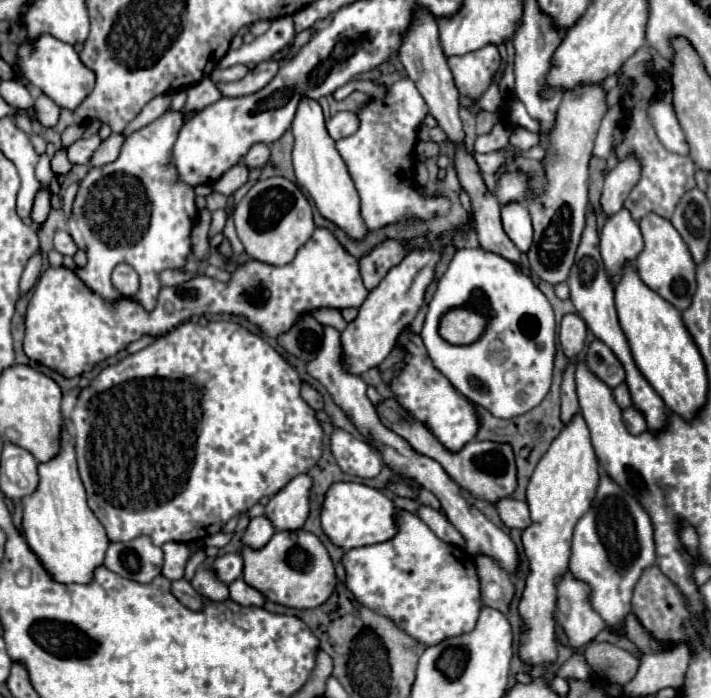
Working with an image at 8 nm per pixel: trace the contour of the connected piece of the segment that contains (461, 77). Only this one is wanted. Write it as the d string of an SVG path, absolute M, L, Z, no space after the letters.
M488 45L462 57L448 57L448 65L458 91L476 99L488 89L488 73L498 71L500 55L494 45Z

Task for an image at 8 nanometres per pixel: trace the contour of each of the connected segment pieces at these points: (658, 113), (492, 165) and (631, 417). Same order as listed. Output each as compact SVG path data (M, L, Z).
M658 101L654 103L654 107L650 107L648 113L650 113L650 123L654 125L656 135L662 141L662 145L672 153L688 155L688 143L684 139L684 133L680 129L672 103Z
M500 149L500 151L488 153L488 155L482 155L482 153L476 153L476 151L474 151L472 157L474 157L474 161L478 163L480 171L484 171L484 173L496 173L498 167L502 165L502 159L510 161L510 159L514 157L514 153L510 153L510 151L506 151L506 149Z
M628 407L622 415L624 423L626 423L626 429L632 433L632 435L640 435L646 431L646 423L644 423L644 417L640 411L636 411L634 407Z

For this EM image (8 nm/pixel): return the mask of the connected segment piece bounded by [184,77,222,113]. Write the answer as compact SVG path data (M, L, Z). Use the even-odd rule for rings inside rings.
M206 77L204 81L198 81L196 85L188 87L188 101L184 105L184 113L194 113L204 109L206 105L218 101L222 95L220 91L214 87L214 83L210 81L210 77Z

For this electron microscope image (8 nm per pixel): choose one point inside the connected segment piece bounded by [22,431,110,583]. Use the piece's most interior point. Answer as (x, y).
(68, 540)

